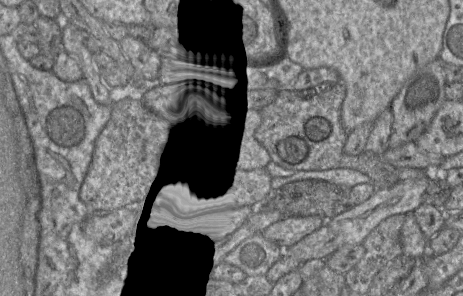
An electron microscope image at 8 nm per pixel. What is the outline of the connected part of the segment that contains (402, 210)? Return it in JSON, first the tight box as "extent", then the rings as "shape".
{"extent":[326,174,430,247],"shape":[[[429,174],[415,180],[399,181],[390,188],[376,189],[373,195],[363,203],[354,205],[349,210],[327,221],[326,224],[339,239],[339,247],[362,244],[367,235],[386,218],[414,212],[425,201],[425,192],[430,182]]]}

